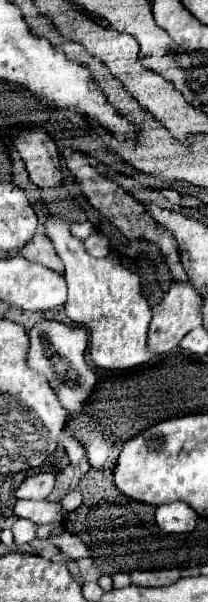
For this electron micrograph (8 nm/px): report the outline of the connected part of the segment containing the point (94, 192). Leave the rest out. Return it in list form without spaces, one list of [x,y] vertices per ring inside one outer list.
[[[66,148],[66,150],[64,150],[64,158],[66,158],[66,166],[68,166],[70,174],[72,174],[74,180],[80,184],[80,188],[82,188],[84,196],[88,198],[88,202],[90,202],[96,210],[100,210],[124,236],[128,236],[128,238],[146,238],[146,240],[158,244],[158,246],[162,248],[164,256],[166,256],[166,264],[168,264],[168,268],[170,268],[170,272],[172,272],[172,276],[174,276],[178,282],[188,282],[188,274],[184,272],[182,262],[180,262],[180,248],[178,248],[176,238],[148,214],[148,210],[144,208],[144,204],[140,204],[138,200],[134,200],[122,186],[118,186],[118,184],[114,184],[112,180],[108,180],[106,176],[98,174],[96,168],[92,168],[90,162],[86,160],[86,156],[82,156],[80,152],[74,152],[74,150]]]

